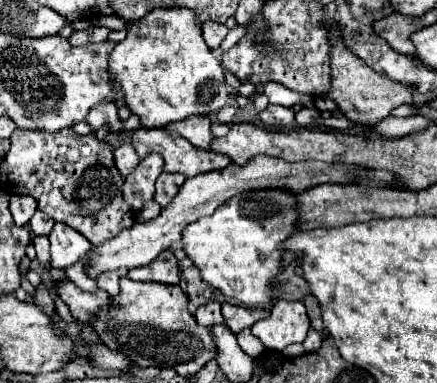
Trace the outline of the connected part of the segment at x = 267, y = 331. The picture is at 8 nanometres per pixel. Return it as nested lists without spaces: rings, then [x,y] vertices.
[[[275,302],[271,314],[251,326],[255,338],[259,338],[267,350],[281,352],[289,344],[303,342],[309,330],[309,318],[303,302]]]

